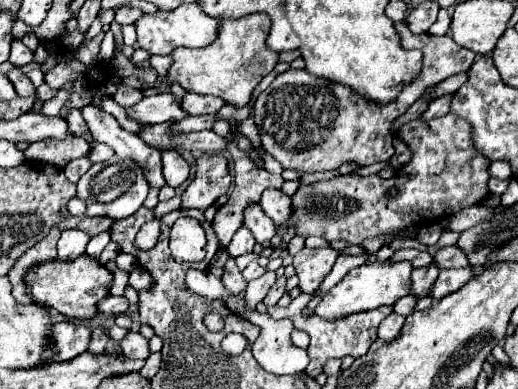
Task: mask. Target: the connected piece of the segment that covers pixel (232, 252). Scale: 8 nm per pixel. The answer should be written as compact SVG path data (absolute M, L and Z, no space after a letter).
M241 226L241 228L235 232L231 244L229 244L225 250L227 250L227 254L229 254L231 258L237 258L237 256L241 256L241 254L253 252L253 246L255 246L255 238L253 238L251 230L245 228L245 226Z

